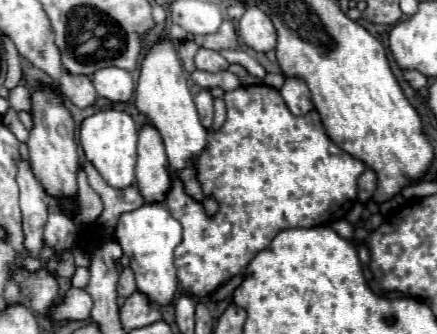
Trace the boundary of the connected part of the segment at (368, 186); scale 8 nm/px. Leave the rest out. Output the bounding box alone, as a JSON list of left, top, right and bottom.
[358,170,376,204]

